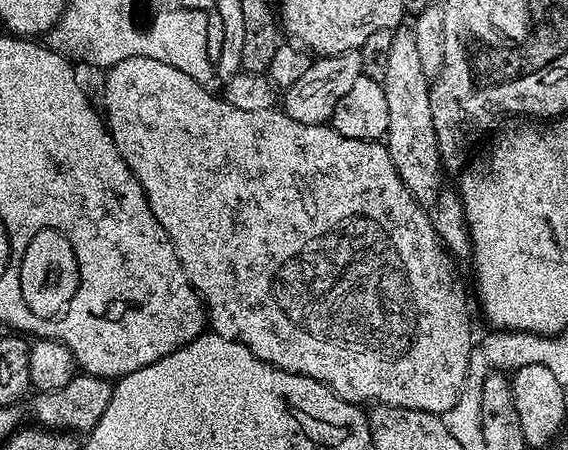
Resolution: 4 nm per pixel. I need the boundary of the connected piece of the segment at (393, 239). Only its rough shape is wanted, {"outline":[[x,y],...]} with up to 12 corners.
{"outline":[[157,58],[107,130],[210,331],[436,414],[473,351],[386,143]]}

